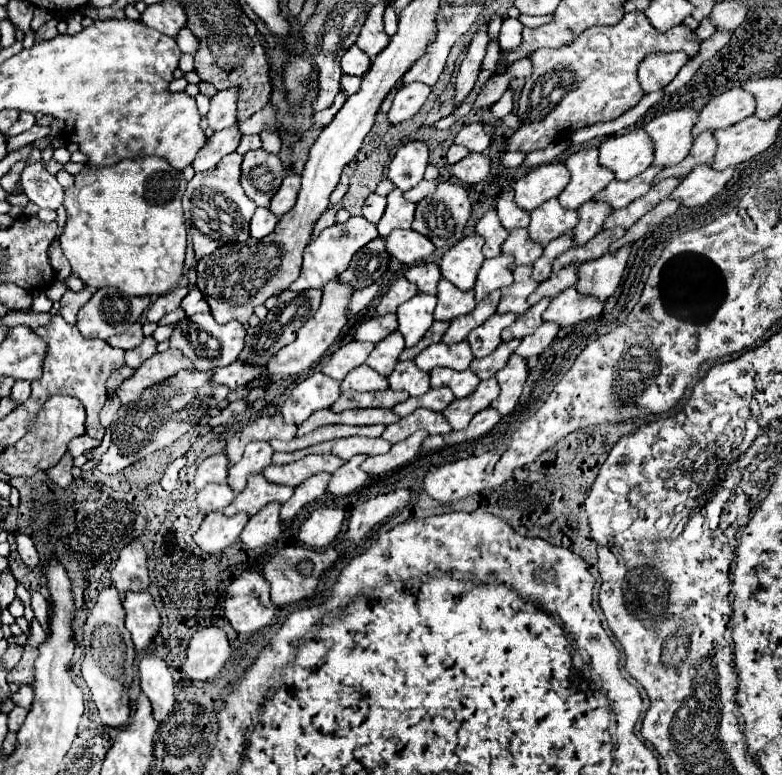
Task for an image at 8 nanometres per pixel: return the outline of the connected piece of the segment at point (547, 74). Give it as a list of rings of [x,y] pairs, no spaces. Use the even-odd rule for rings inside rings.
[[[641,11],[625,13],[623,19],[615,27],[591,27],[587,33],[581,33],[575,43],[563,49],[539,49],[531,55],[533,75],[525,81],[525,87],[521,91],[519,99],[519,117],[523,119],[523,127],[517,129],[507,139],[507,151],[535,151],[547,147],[551,141],[567,139],[573,131],[579,131],[587,125],[599,123],[599,121],[611,121],[629,111],[639,103],[643,97],[643,89],[637,83],[637,67],[649,53],[675,53],[683,51],[689,59],[693,59],[699,53],[701,37],[697,37],[695,29],[689,29],[685,23],[671,27],[669,31],[661,33],[651,27],[651,23],[643,17]]]

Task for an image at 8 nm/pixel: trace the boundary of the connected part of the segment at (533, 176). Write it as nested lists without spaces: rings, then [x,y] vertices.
[[[555,161],[539,165],[515,183],[515,203],[531,213],[547,199],[557,197],[567,187],[567,183],[569,171],[565,163]]]

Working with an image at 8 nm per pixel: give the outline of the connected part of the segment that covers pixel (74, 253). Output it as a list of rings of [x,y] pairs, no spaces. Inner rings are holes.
[[[137,157],[137,159],[125,159],[119,161],[111,167],[91,167],[85,165],[81,169],[81,173],[75,175],[75,183],[67,189],[63,189],[65,199],[63,199],[63,207],[67,211],[67,223],[61,235],[61,249],[63,255],[67,257],[67,261],[73,267],[73,273],[89,287],[93,289],[101,289],[101,287],[119,287],[123,289],[123,293],[131,293],[131,295],[163,295],[169,293],[181,279],[183,275],[183,259],[185,259],[185,252],[187,246],[187,227],[183,223],[183,207],[181,207],[181,197],[185,193],[185,177],[181,171],[173,169],[165,159],[161,157]]]

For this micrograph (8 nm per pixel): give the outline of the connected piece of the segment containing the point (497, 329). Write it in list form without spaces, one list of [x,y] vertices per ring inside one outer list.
[[[495,313],[483,325],[479,325],[475,331],[471,331],[467,341],[473,349],[473,355],[479,359],[487,357],[501,343],[501,331],[505,327],[509,327],[513,321],[515,321],[513,313],[503,313],[503,315]]]

